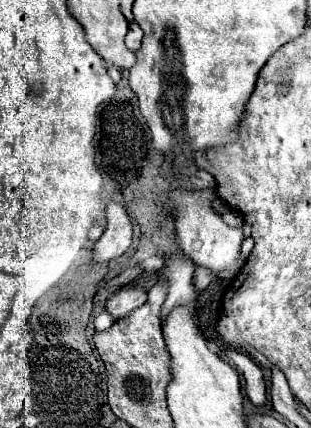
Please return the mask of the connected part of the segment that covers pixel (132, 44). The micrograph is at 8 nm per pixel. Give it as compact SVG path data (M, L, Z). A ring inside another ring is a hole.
M133 21L133 25L129 25L129 33L127 33L127 39L125 39L125 45L127 45L127 49L129 51L139 51L139 47L141 47L141 39L143 39L143 31L141 31L141 27Z

